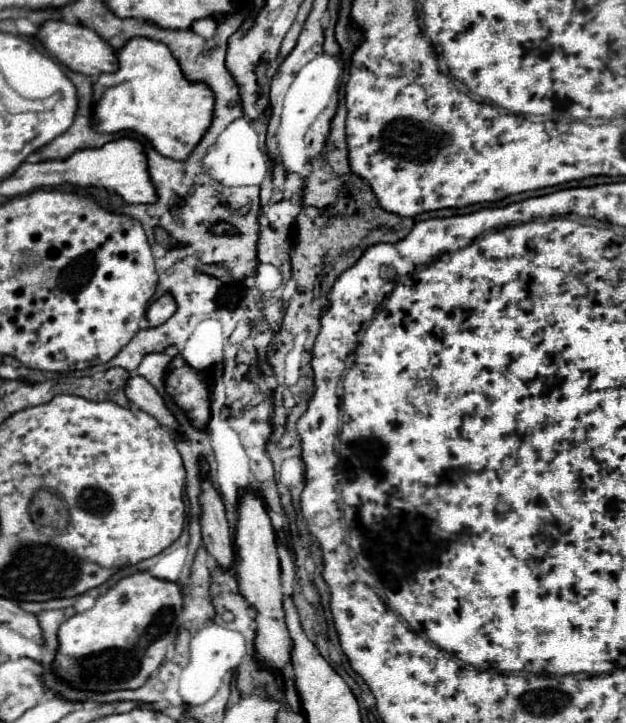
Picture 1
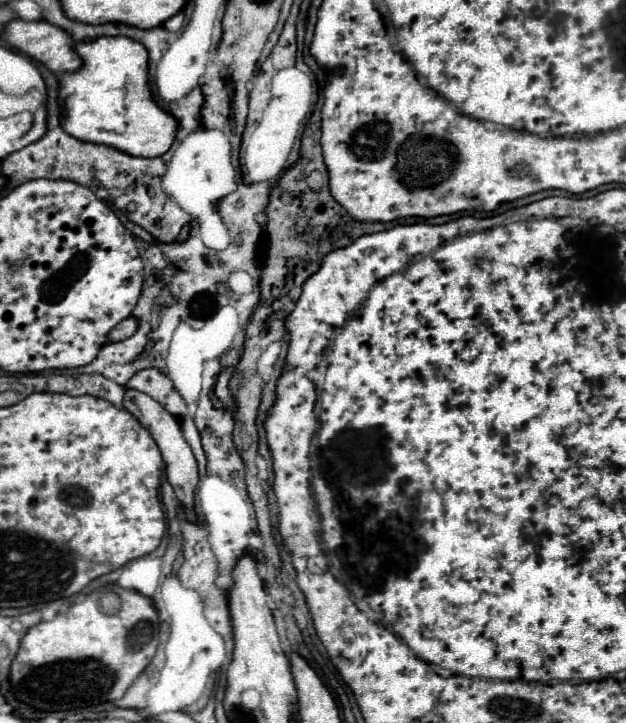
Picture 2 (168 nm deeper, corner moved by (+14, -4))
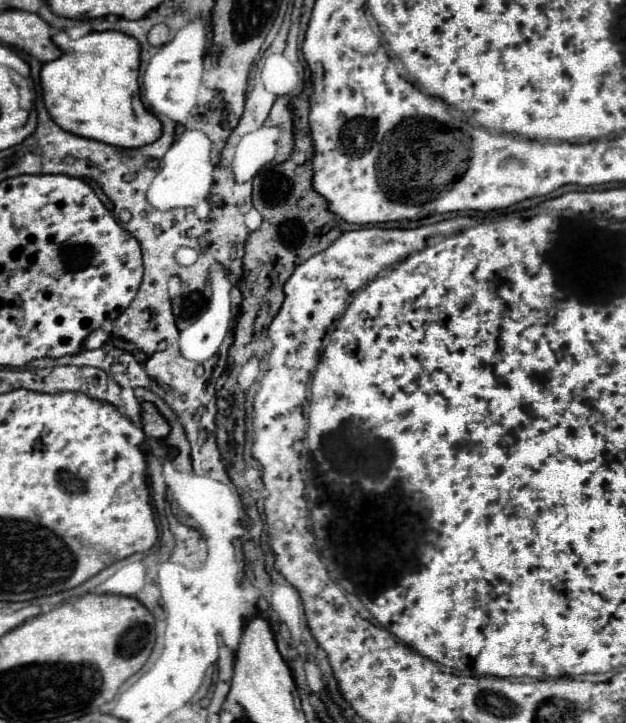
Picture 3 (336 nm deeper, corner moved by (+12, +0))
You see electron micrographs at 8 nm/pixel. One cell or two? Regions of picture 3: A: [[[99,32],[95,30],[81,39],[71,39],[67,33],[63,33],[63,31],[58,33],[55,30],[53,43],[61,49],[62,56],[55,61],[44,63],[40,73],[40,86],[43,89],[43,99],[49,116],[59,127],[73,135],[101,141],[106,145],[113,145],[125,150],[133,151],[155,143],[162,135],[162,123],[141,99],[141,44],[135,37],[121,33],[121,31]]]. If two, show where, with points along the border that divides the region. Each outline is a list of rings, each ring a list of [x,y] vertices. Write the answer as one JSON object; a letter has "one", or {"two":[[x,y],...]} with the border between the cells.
{"A":"one"}

